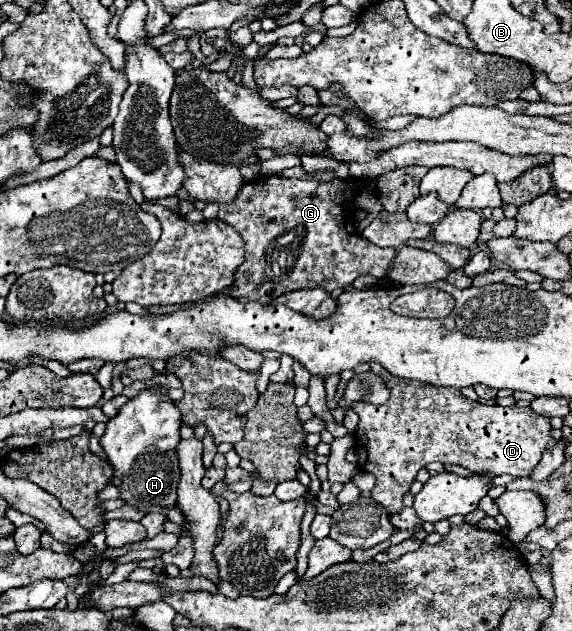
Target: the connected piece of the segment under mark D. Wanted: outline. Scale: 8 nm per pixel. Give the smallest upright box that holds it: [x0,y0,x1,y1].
[352,364,556,514]

